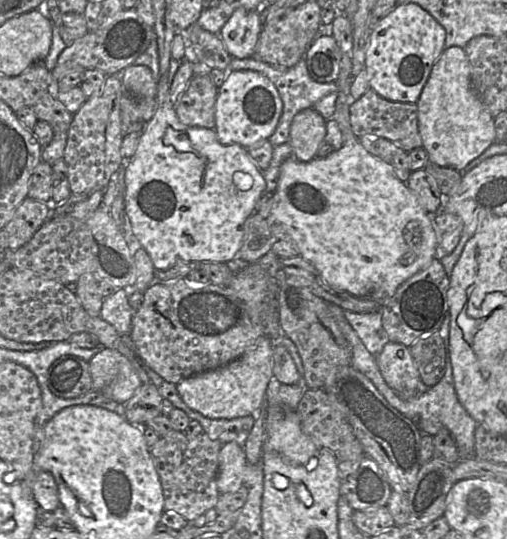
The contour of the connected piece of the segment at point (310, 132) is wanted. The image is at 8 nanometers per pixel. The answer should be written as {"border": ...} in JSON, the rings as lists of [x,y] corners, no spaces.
{"border":[[[314,108],[299,111],[290,126],[289,143],[293,157],[300,162],[315,158],[326,135],[326,120]]]}

